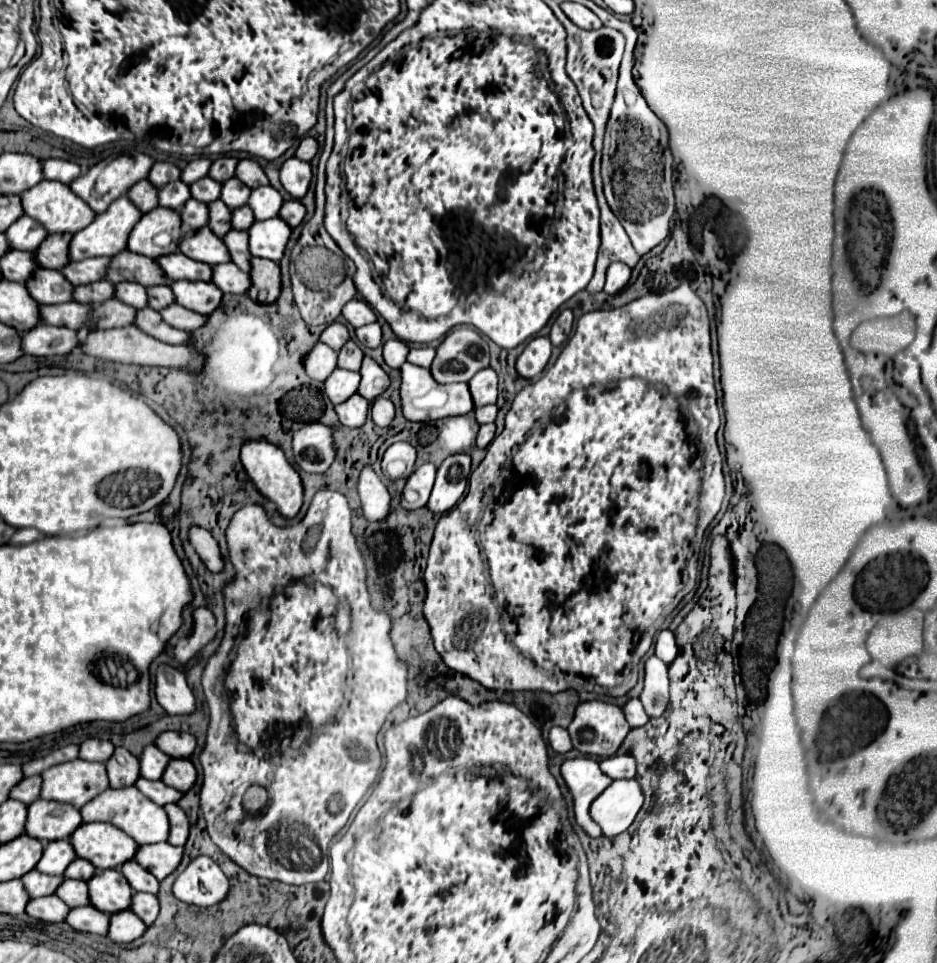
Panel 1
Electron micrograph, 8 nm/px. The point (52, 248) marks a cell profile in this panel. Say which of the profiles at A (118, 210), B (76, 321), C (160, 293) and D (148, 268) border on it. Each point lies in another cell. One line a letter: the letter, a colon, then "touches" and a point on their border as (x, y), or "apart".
A: touches (68, 248)
B: apart
C: apart
D: apart

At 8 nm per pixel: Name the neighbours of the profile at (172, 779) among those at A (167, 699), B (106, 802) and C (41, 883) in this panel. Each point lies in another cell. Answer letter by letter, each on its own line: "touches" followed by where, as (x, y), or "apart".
A: apart
B: apart
C: apart

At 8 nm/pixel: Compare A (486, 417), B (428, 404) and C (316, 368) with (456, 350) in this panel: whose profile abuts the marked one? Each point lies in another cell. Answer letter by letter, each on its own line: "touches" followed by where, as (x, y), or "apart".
A: apart
B: touches (444, 383)
C: apart

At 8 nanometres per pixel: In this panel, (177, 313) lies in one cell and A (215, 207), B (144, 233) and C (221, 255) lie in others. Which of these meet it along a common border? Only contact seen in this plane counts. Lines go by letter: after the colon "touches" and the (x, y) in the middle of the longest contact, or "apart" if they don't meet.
A: apart
B: apart
C: apart

